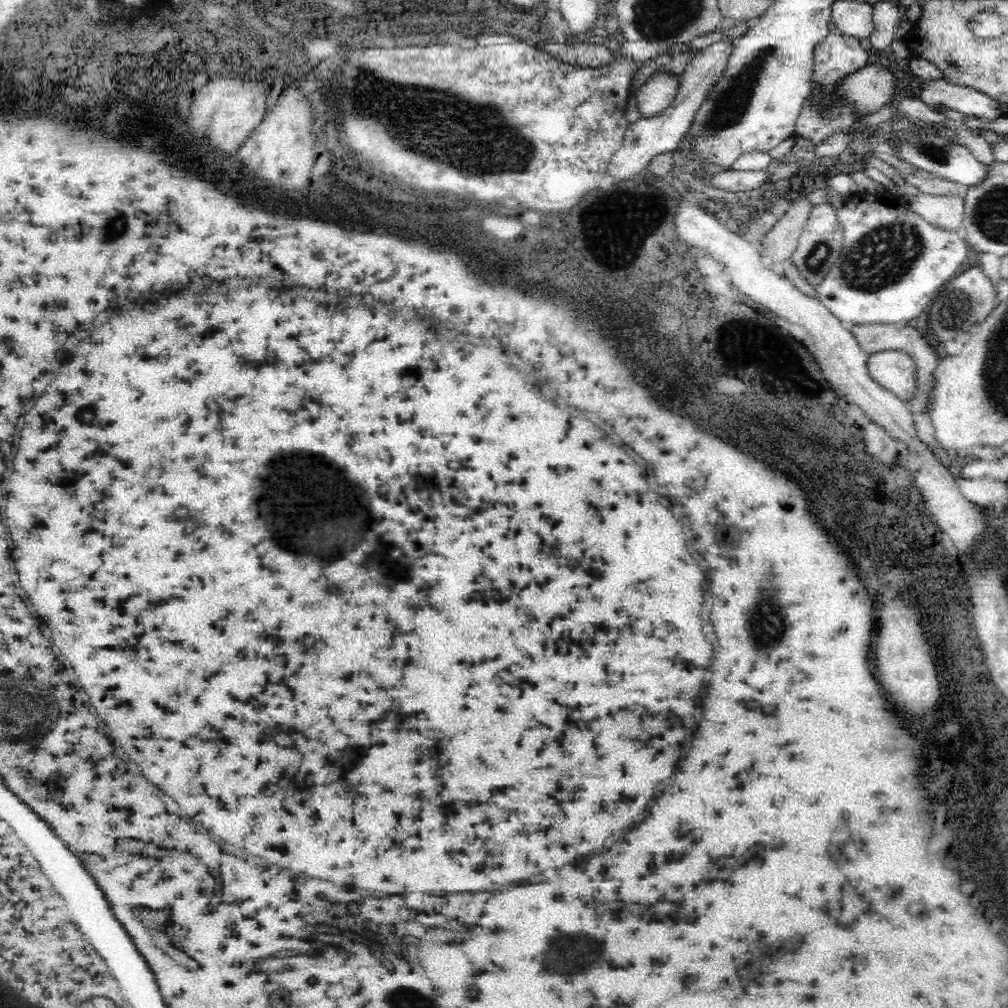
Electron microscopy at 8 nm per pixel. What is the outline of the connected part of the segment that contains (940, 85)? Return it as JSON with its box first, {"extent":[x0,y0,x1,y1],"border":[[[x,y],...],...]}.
{"extent":[919,79,1000,120],"border":[[[919,79],[919,98],[931,108],[940,104],[956,110],[966,117],[977,117],[980,120],[994,120],[1000,116],[998,103],[989,96],[968,88],[948,82],[946,79]]]}

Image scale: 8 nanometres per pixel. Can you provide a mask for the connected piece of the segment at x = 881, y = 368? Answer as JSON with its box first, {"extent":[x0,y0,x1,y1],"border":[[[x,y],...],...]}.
{"extent":[868,350,916,399],"border":[[[883,350],[868,356],[868,376],[899,399],[910,399],[916,390],[914,362],[908,353],[900,350]]]}

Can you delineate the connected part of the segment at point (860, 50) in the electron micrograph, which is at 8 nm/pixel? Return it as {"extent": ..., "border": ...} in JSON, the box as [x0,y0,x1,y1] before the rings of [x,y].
{"extent":[812,34,872,93],"border":[[[830,34],[814,48],[812,93],[816,83],[820,83],[826,93],[831,93],[840,79],[856,72],[872,59],[858,39]]]}

